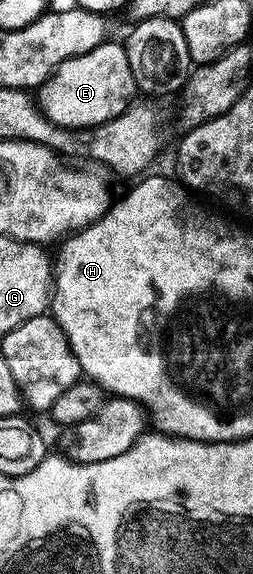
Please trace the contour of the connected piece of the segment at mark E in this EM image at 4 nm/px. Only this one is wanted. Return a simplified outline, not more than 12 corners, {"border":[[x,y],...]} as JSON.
{"border":[[124,46],[62,61],[38,88],[57,127],[101,127],[138,95]]}

